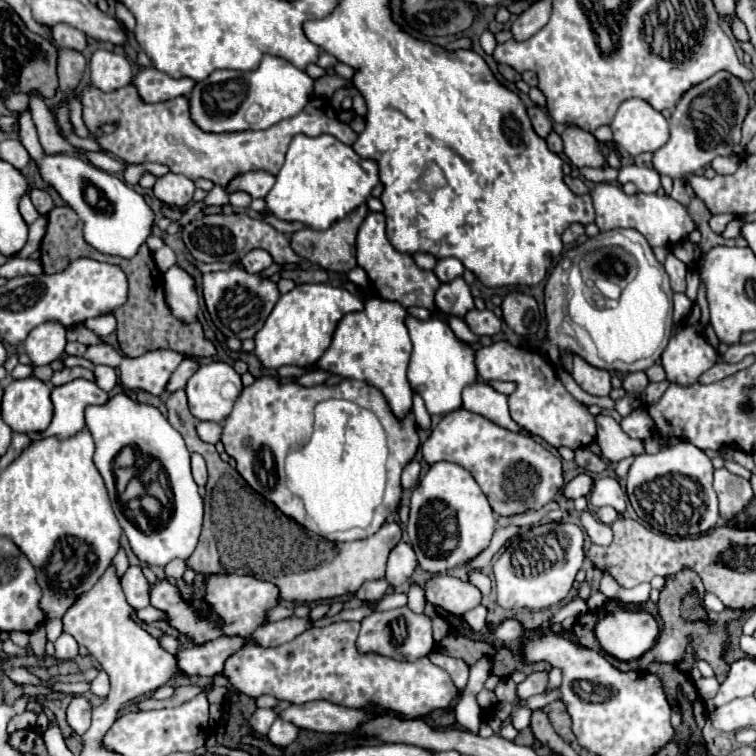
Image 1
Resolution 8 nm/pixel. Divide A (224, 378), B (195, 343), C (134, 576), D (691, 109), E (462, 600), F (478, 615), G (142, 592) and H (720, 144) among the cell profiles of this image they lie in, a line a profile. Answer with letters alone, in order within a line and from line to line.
A
B
C G
D H
E
F

